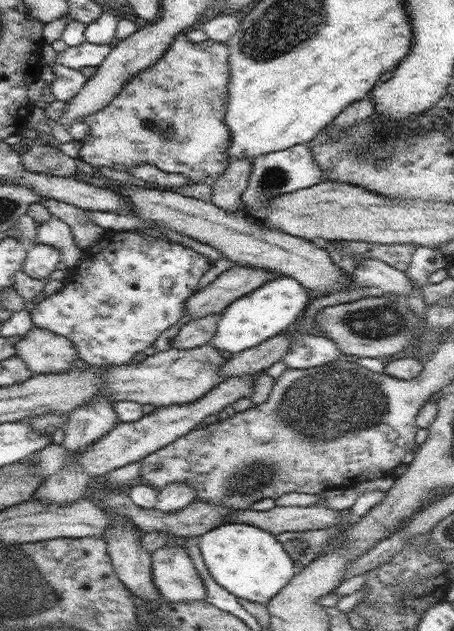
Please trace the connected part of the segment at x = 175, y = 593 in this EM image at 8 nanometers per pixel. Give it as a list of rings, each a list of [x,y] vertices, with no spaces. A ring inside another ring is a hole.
[[[164,545],[151,554],[152,580],[164,602],[202,601],[207,591],[202,575],[182,545]]]

